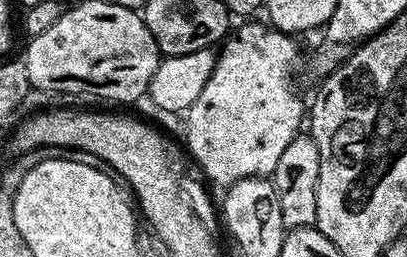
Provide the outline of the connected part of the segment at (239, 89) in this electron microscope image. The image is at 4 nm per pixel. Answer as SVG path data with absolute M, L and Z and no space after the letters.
M262 24L243 25L239 30L236 28L222 42L215 59L213 75L209 75L209 83L205 83L201 95L197 95L197 103L193 103L185 113L187 149L203 168L204 175L222 187L236 185L246 177L274 174L277 159L281 159L285 147L289 147L289 143L300 136L302 129L299 128L305 125L305 101L303 105L295 90L294 69L299 61L296 38L292 34L282 33L280 29L272 29L270 24Z

